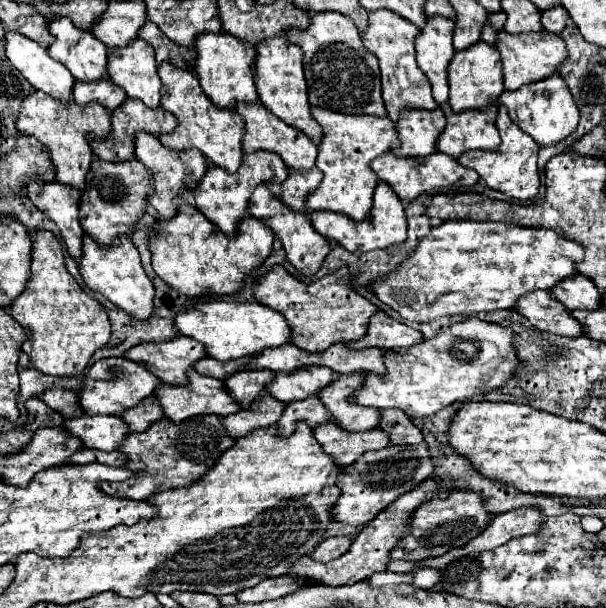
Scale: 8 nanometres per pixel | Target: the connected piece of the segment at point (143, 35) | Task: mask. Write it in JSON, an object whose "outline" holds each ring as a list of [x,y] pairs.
{"outline":[[[146,23],[146,27],[142,27],[142,31],[138,31],[138,37],[140,39],[144,39],[144,41],[148,41],[150,45],[154,45],[154,49],[166,39],[166,35],[154,25],[154,23]]]}

